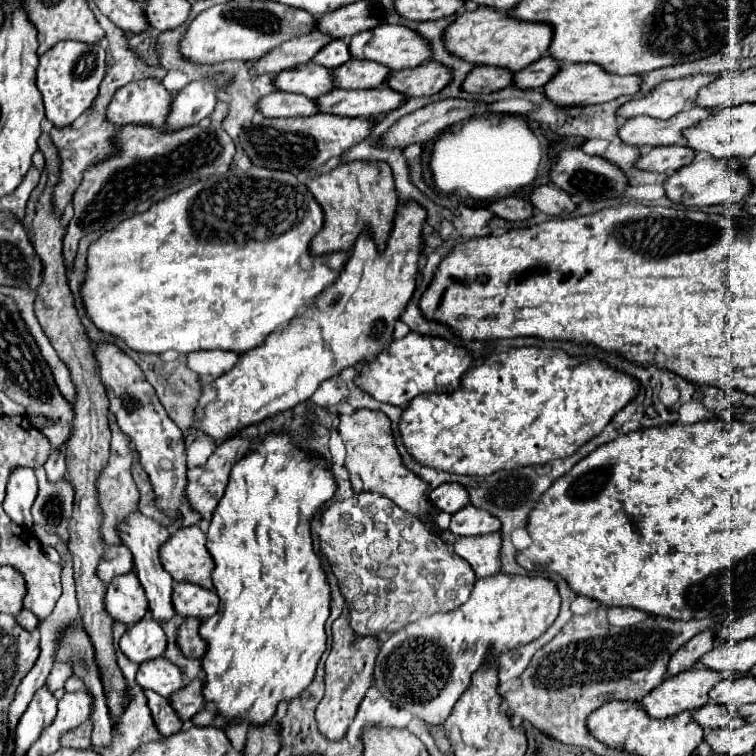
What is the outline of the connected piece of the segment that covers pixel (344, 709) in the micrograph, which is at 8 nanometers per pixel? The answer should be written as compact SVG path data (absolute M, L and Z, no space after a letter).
M346 614L338 616L332 624L332 650L326 660L326 676L324 676L326 692L316 708L316 722L320 724L324 736L328 736L330 740L340 740L346 734L348 726L356 716L358 704L362 702L362 698L366 696L368 688L374 682L374 662L380 652L378 638L376 636L364 638L362 648L352 648L352 638L354 636L348 626L348 616Z

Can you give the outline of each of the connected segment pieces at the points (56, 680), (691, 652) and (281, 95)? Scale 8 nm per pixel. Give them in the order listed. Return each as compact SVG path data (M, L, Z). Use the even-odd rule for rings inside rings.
M56 662L50 676L48 676L48 680L46 680L46 684L48 684L48 688L52 688L52 692L56 692L58 688L62 688L66 684L66 680L70 676L72 676L72 664Z
M712 630L700 632L700 636L694 636L688 644L684 644L684 648L680 648L680 652L676 652L676 656L672 656L672 660L668 662L668 672L678 674L694 668L700 662L700 658L714 648L714 642L716 636Z
M280 90L262 98L258 108L268 118L290 118L290 116L298 118L298 116L312 116L320 112L316 100L306 98L302 94L288 94Z

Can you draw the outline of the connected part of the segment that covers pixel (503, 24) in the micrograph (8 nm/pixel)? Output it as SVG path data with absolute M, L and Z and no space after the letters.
M478 6L472 12L464 12L458 16L450 28L446 28L444 36L446 48L472 62L472 64L490 64L490 66L504 66L512 72L526 68L528 64L540 60L552 42L552 26L542 22L526 22L510 16L508 12L496 12L490 6Z

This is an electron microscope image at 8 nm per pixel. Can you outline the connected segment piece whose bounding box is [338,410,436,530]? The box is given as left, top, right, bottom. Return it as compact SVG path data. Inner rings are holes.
M356 410L352 416L340 414L338 434L342 436L344 446L346 446L344 466L350 472L350 482L352 482L354 492L378 492L378 494L394 500L404 510L426 520L428 528L432 530L432 522L428 518L432 512L436 512L436 506L430 504L430 500L426 496L428 484L404 466L402 456L394 442L390 418L380 410L376 410L376 412L374 410Z

